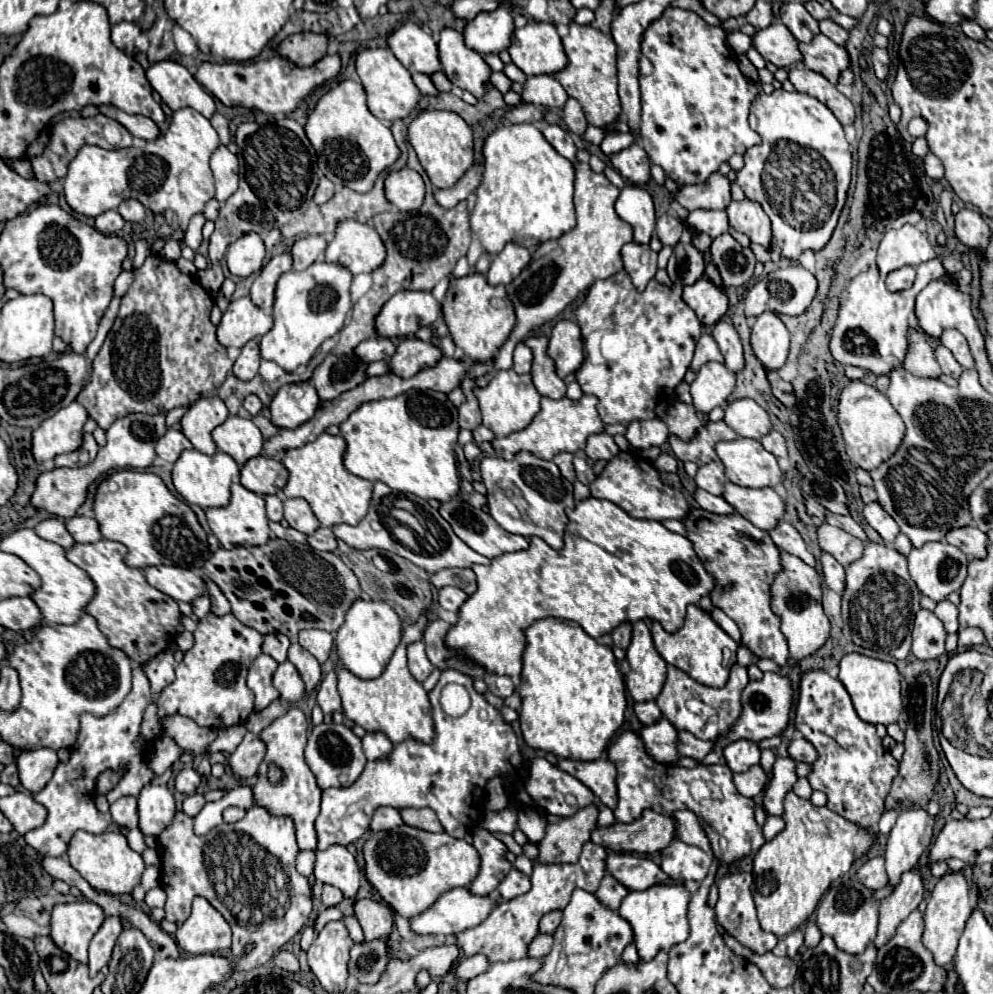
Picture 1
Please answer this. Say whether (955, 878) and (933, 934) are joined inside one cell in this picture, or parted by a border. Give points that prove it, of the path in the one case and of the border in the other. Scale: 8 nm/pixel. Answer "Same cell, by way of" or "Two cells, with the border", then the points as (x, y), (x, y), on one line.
Same cell, by way of (943, 919)

